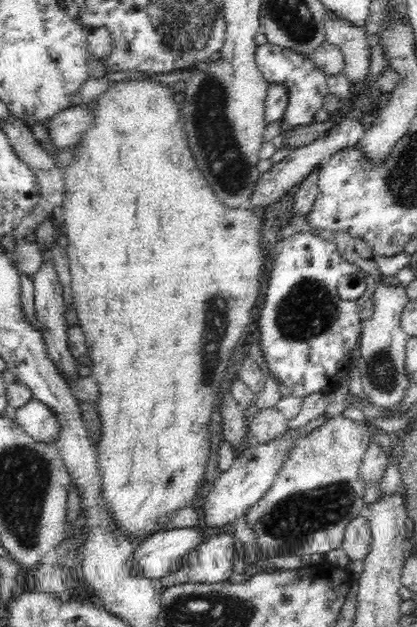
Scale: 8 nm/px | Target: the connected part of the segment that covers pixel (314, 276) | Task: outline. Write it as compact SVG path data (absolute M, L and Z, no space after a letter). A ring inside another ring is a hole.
M311 232L294 233L282 239L268 274L267 292L263 294L263 309L261 308L261 316L258 319L258 344L280 394L303 399L315 392L329 392L336 387L338 379L347 375L353 367L351 352L357 347L357 339L362 332L359 317L365 303L374 295L375 279L355 264L343 260L335 241L323 240ZM343 275L355 275L365 279L367 290L359 299L345 301L340 298L337 284Z

